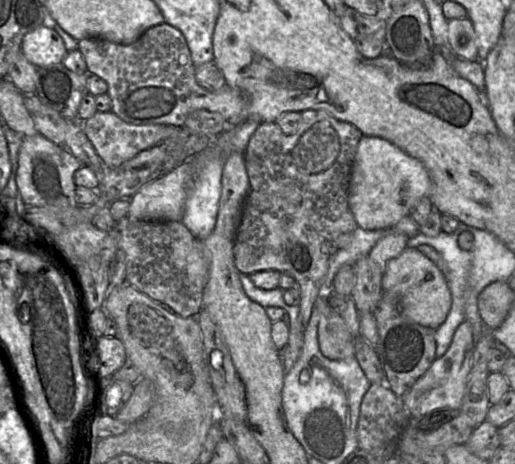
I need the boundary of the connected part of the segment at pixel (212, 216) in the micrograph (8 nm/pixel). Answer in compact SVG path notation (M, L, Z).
M249 120L239 126L231 127L225 130L220 136L214 138L206 149L190 159L197 160L197 174L185 203L181 223L188 227L199 240L207 238L215 229L217 223L222 191L222 173L227 154L229 155L232 151L245 152L251 136L260 124L260 121Z

